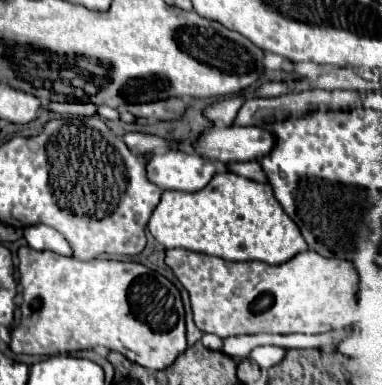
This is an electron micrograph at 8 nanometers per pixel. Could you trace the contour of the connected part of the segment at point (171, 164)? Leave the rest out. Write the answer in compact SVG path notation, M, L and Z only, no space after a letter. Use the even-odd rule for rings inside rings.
M181 150L161 152L147 162L147 178L161 190L195 192L209 184L215 166L199 154L185 154Z

